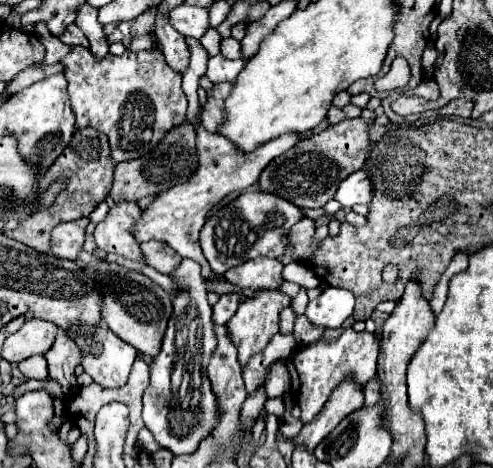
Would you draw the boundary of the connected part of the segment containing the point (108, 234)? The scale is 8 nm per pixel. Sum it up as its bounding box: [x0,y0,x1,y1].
[95,202,143,262]

